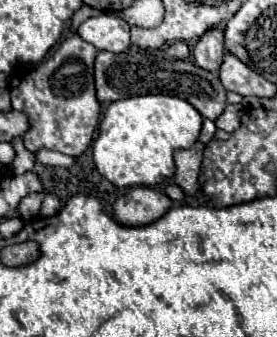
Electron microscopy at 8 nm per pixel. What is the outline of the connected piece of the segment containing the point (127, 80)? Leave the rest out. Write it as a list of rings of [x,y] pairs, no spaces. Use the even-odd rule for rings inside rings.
[[[98,52],[96,56],[96,94],[100,102],[114,102],[120,98],[144,96],[144,94],[168,94],[186,100],[208,120],[216,120],[226,108],[226,90],[220,78],[192,62],[170,60],[148,52]]]

